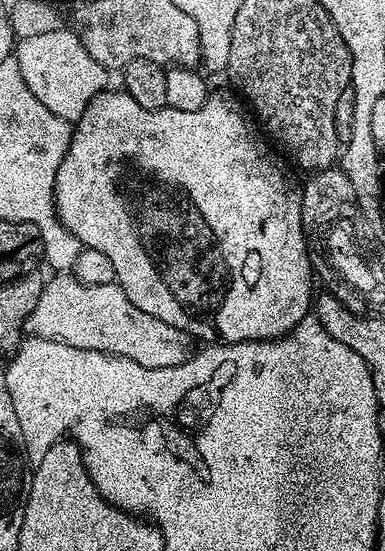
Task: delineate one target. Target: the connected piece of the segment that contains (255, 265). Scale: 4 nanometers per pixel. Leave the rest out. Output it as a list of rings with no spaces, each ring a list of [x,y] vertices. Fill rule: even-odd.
[[[106,89],[91,97],[83,115],[76,121],[71,143],[59,165],[59,173],[55,173],[53,203],[57,206],[59,222],[81,242],[82,248],[98,250],[112,262],[116,284],[124,289],[135,309],[143,309],[143,313],[151,313],[151,317],[159,317],[159,321],[175,325],[175,329],[187,333],[194,340],[205,339],[201,341],[209,345],[246,343],[279,339],[294,331],[311,311],[315,267],[311,262],[307,237],[303,233],[301,215],[296,211],[294,180],[285,176],[284,169],[269,152],[270,144],[264,138],[256,139],[244,113],[225,99],[209,97],[201,108],[191,112],[166,105],[143,109],[124,89],[113,90]]]

